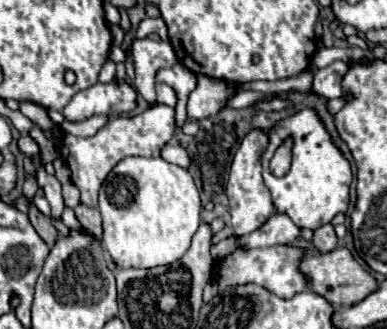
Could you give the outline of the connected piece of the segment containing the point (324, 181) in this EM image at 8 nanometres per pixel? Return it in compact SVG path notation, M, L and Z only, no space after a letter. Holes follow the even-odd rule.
M303 109L293 117L283 121L283 127L269 129L269 145L263 153L263 181L273 195L273 205L279 213L291 217L297 227L317 229L329 223L337 213L345 213L349 207L349 185L353 181L349 161L341 155L341 151L333 145L329 133L319 121L313 109ZM293 137L293 163L291 171L285 177L275 177L269 171L269 161L273 153L285 143L285 139Z

